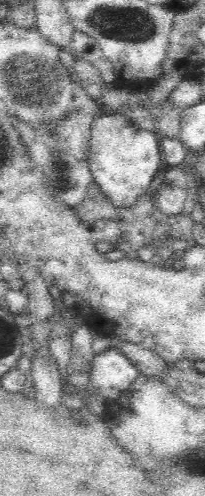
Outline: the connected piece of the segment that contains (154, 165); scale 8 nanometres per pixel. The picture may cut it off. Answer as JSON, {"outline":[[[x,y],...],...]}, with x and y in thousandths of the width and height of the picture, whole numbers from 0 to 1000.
{"outline":[[[600,228],[493,230],[454,244],[429,329],[454,365],[561,417],[639,417],[790,343],[780,272],[678,260]]]}

